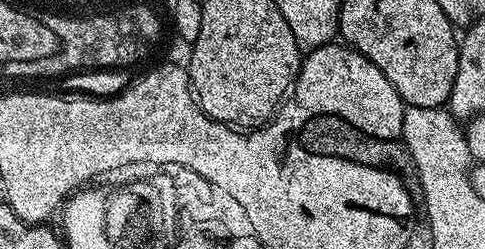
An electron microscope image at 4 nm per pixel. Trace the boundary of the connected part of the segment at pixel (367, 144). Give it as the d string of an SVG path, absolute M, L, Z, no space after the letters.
M331 115L312 117L310 121L303 123L299 130L300 137L300 148L309 153L320 157L345 157L348 161L354 161L372 169L388 169L390 173L401 179L414 206L424 206L425 196L423 195L423 183L419 183L419 167L415 167L415 159L411 159L411 151L407 151L404 141L379 139L375 135L367 135L359 131L359 127L344 121L342 117Z

